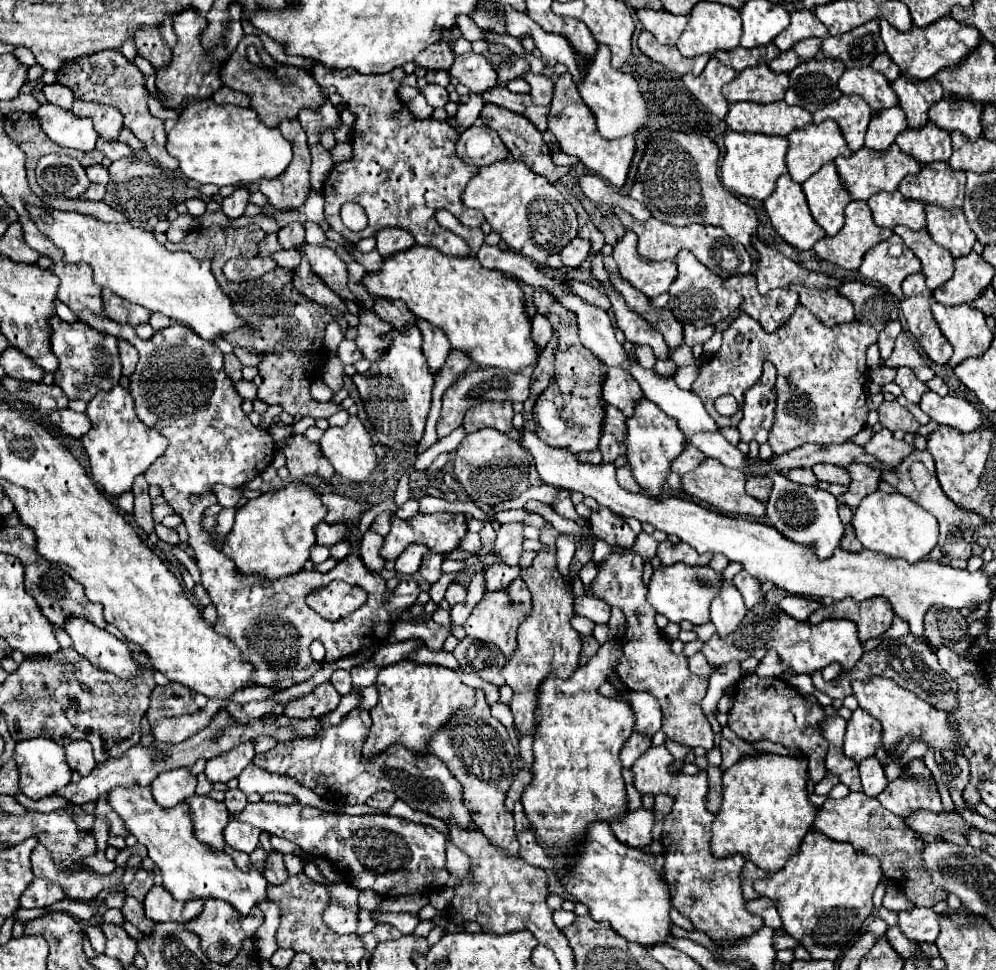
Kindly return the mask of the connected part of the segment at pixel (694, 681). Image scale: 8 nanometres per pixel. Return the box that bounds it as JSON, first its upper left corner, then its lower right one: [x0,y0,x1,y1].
[590,550,714,748]

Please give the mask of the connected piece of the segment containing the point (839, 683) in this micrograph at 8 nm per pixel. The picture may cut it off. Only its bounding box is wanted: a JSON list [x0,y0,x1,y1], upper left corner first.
[812,636,958,712]

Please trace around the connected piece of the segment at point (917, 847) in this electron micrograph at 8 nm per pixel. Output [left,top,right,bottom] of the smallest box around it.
[816,792,948,906]

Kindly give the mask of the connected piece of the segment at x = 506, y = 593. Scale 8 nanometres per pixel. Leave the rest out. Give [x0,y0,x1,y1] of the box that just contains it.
[464,578,532,660]

